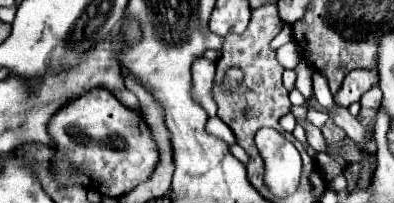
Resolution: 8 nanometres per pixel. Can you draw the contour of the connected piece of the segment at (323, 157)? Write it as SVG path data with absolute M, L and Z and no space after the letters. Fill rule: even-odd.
M318 153L316 160L318 160L320 171L326 180L331 179L343 171L343 168L333 158L324 153Z

